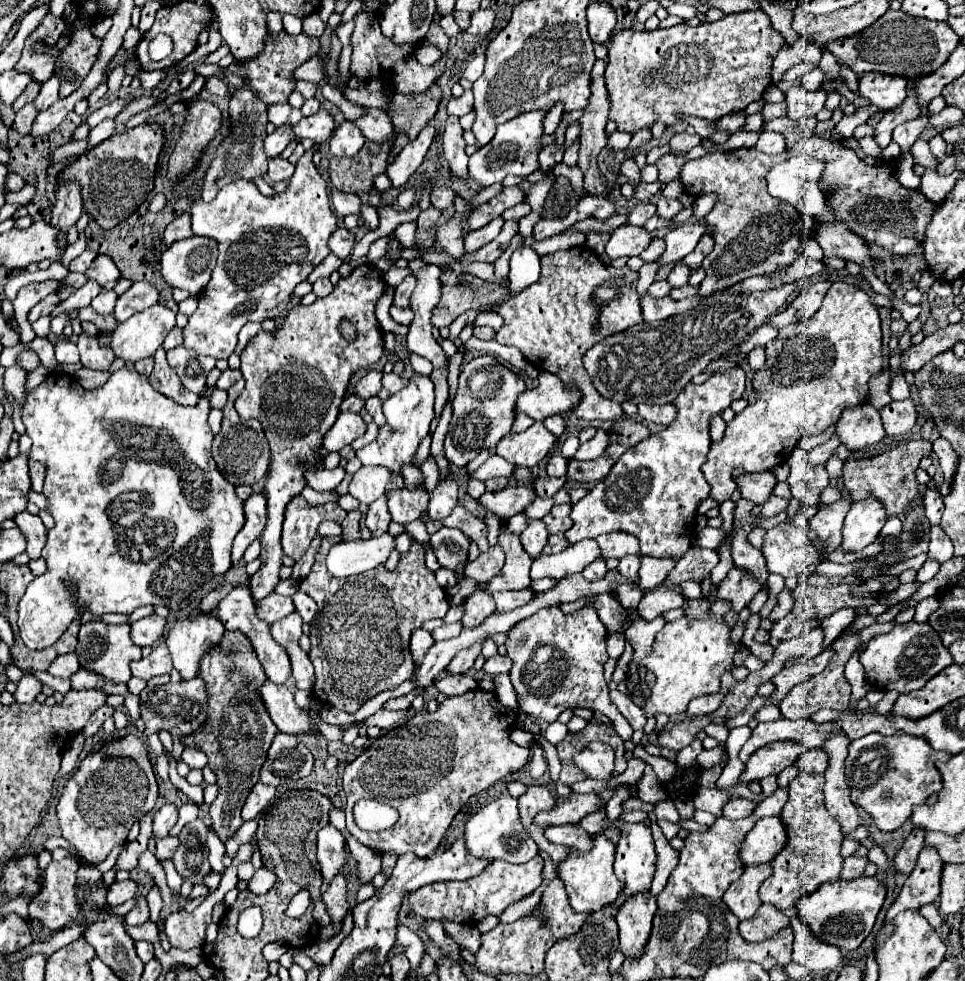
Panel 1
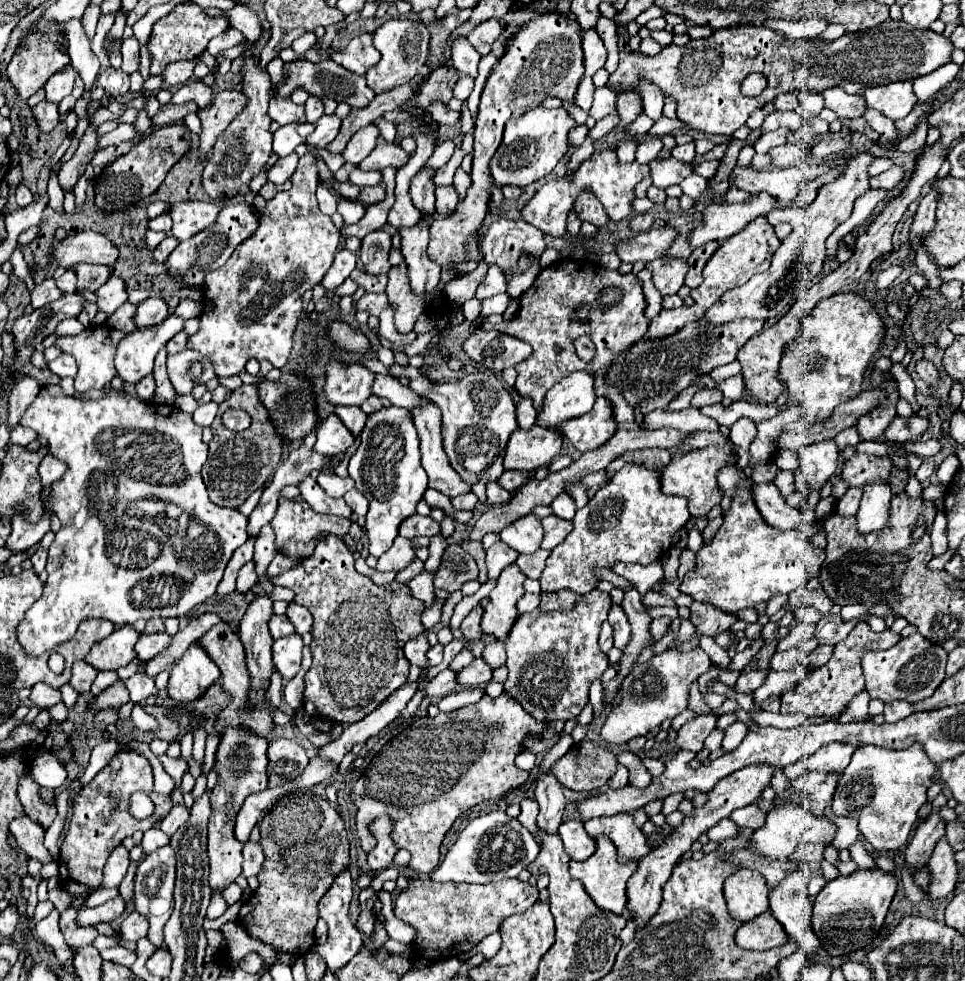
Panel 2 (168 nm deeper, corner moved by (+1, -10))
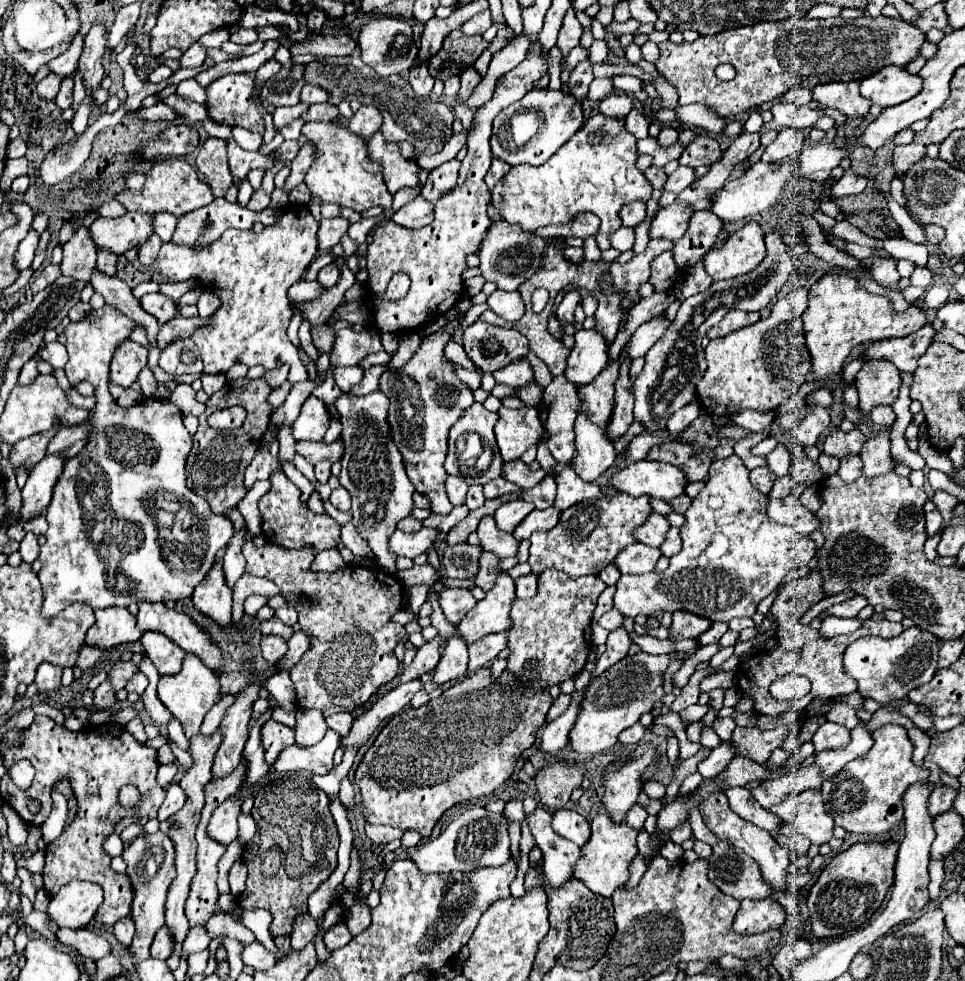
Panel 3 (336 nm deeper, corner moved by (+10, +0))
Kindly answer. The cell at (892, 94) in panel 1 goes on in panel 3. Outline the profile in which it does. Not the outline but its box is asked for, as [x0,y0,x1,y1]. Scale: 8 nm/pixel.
[861,65,923,107]

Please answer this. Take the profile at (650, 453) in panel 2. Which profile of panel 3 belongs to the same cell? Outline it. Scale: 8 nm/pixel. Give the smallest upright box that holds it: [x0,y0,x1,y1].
[647,443,713,483]

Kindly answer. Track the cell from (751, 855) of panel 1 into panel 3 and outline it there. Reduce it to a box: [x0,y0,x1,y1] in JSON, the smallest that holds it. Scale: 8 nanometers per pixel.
[771,791,833,845]

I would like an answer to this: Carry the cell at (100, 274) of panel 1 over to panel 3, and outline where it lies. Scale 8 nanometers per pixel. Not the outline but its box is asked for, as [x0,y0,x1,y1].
[61,227,97,283]

